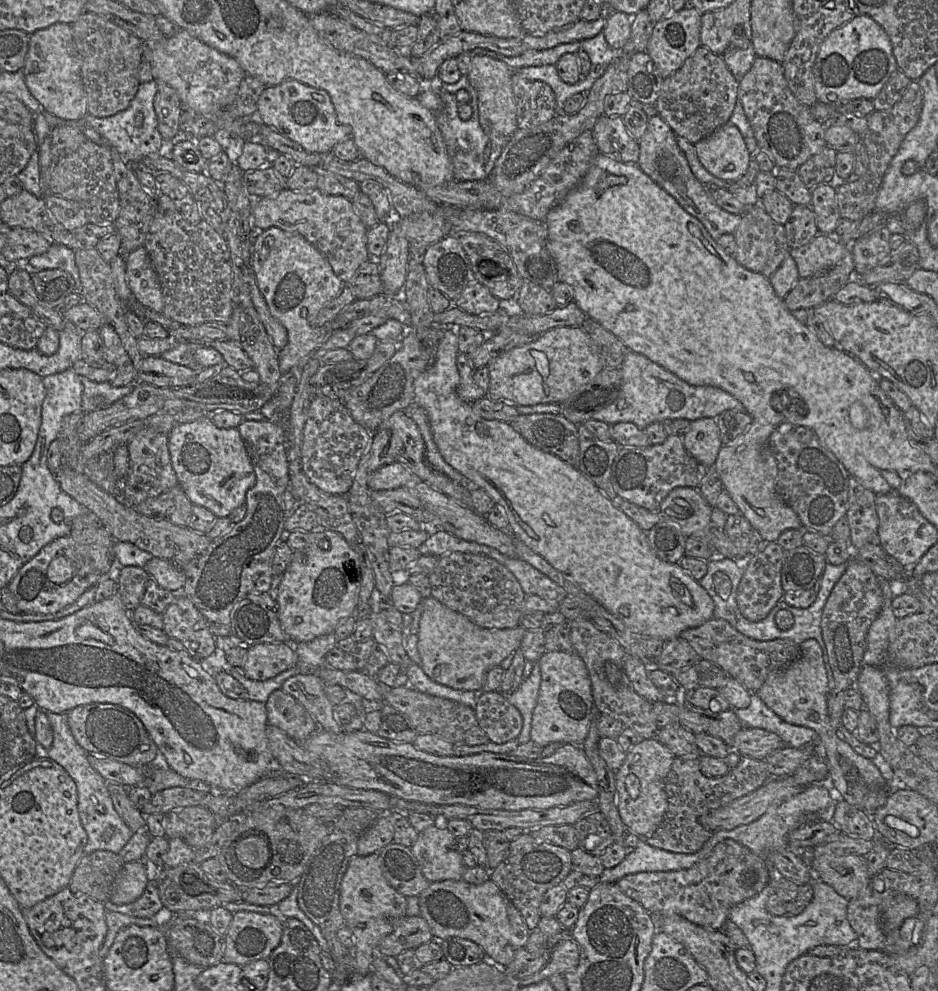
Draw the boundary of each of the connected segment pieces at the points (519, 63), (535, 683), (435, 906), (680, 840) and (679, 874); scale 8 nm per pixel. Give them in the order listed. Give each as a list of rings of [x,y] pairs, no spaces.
[[[575,41],[544,50],[528,50],[518,56],[505,56],[486,48],[475,48],[473,55],[480,54],[496,58],[505,62],[512,70],[518,70],[528,66],[555,65],[563,54],[576,54],[579,48],[580,43]]]
[[[536,661],[529,677],[522,681],[515,691],[502,693],[502,695],[521,713],[523,726],[519,736],[517,737],[520,744],[530,741],[532,715],[537,704],[540,682],[540,665],[538,661]]]
[[[491,879],[474,885],[466,881],[431,882],[419,895],[420,916],[428,923],[437,940],[461,937],[482,946],[488,959],[498,966],[508,966],[516,950],[526,946],[530,929],[511,900]]]
[[[741,756],[738,764],[720,777],[704,775],[700,769],[699,758],[675,757],[665,778],[667,810],[660,826],[651,837],[646,838],[646,842],[670,852],[697,852],[713,834],[702,827],[699,817],[758,789],[769,779],[766,762],[748,756]]]
[[[733,839],[719,842],[713,850],[691,868],[670,871],[652,871],[629,874],[618,880],[616,886],[637,901],[651,916],[679,915],[702,927],[721,930],[729,920],[730,909],[759,894],[769,882],[769,872],[763,858]]]

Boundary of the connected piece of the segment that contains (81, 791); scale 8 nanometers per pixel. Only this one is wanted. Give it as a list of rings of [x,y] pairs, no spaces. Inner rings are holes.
[[[47,712],[47,717],[53,729],[54,739],[52,746],[43,752],[62,766],[77,786],[79,816],[88,835],[84,855],[98,850],[119,854],[134,833],[115,810],[107,787],[108,782],[93,768],[90,762],[90,754],[75,740],[69,727],[67,713]]]

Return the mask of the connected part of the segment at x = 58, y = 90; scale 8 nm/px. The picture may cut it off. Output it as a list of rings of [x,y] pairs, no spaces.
[[[57,22],[31,34],[23,68],[26,85],[42,110],[68,122],[79,121],[88,114],[81,58],[75,47],[70,24]]]

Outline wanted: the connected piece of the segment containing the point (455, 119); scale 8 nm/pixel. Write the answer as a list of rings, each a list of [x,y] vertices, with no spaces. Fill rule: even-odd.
[[[462,75],[456,83],[445,83],[435,78],[432,80],[432,87],[437,87],[437,92],[443,102],[443,109],[436,116],[452,164],[454,180],[487,179],[510,138],[490,138],[485,133],[479,121],[478,95],[467,75]],[[459,89],[465,89],[471,94],[469,103],[473,108],[473,114],[468,120],[462,120],[459,116],[458,106],[460,103],[456,99],[456,93]]]

